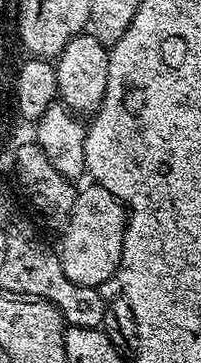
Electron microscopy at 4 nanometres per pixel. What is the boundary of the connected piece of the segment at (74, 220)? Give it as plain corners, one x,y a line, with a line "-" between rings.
90,185
78,192
73,201
71,216
67,219
63,231
63,244
57,247
61,261
61,269
65,269
65,277
73,281
73,285
102,288
116,278
121,261
123,238
127,228
128,208
109,189
98,185

